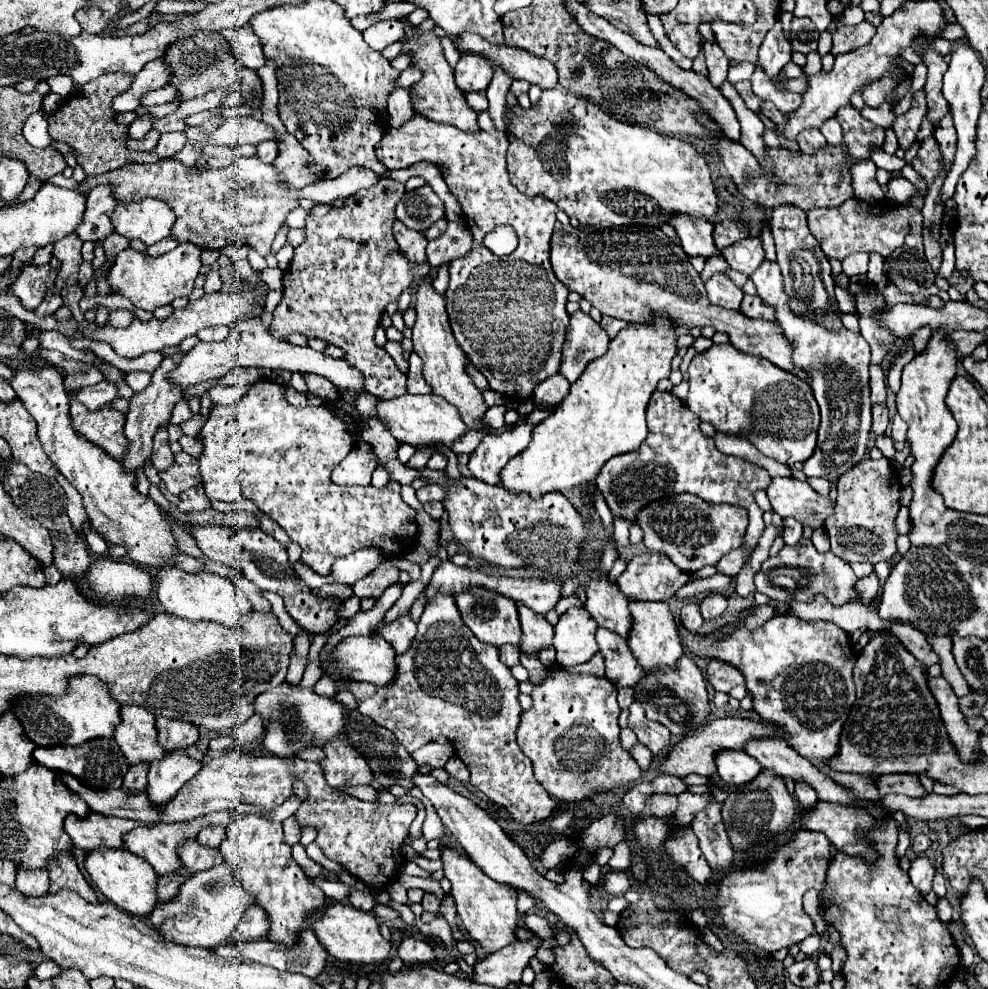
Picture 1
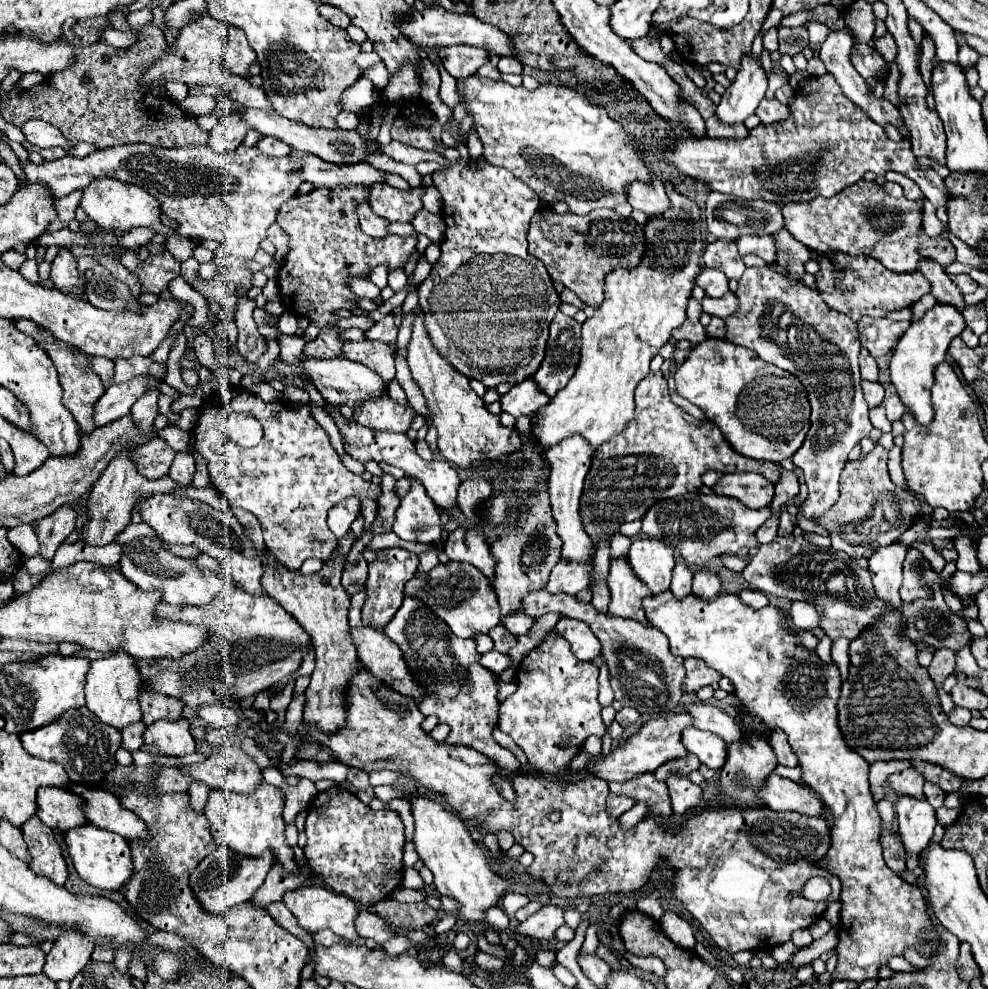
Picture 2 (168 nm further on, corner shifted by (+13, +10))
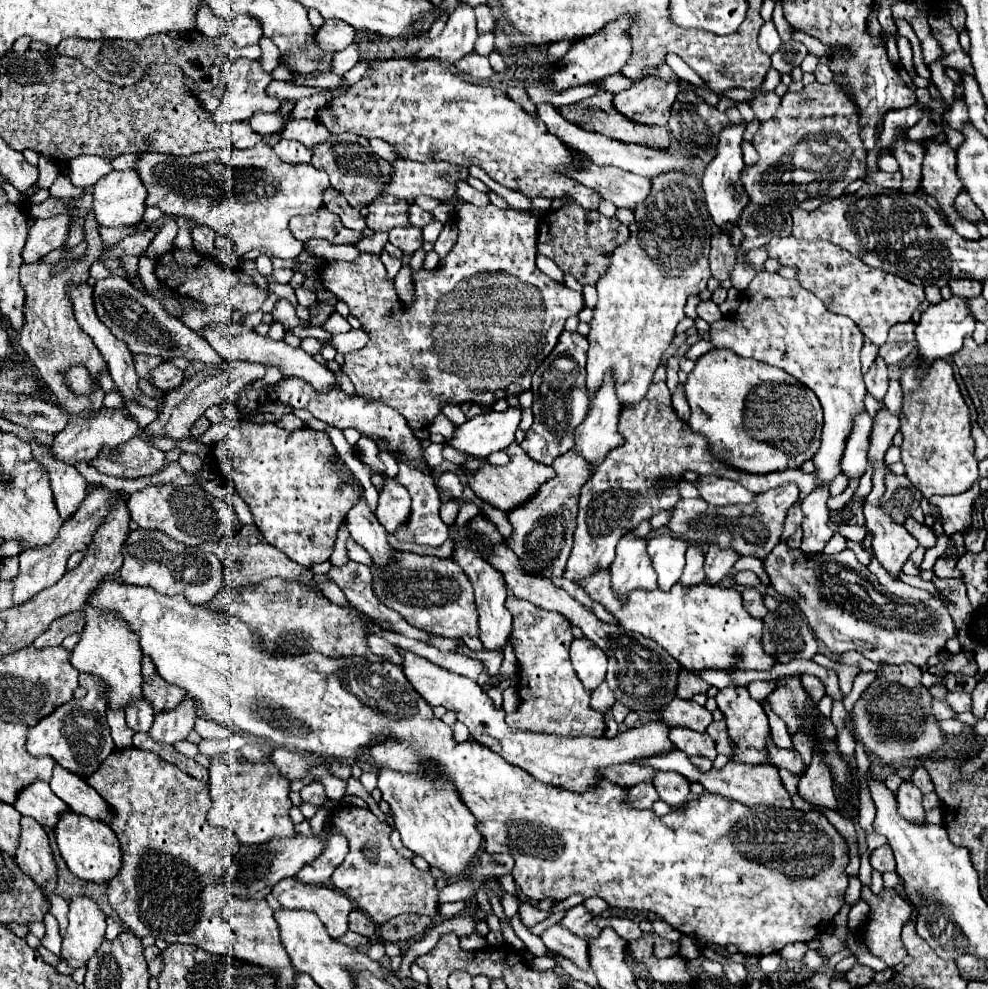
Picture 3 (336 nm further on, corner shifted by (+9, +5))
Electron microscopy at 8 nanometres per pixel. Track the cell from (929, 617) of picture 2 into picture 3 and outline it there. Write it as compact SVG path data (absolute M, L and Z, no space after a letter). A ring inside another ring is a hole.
M780 542L764 560L764 570L778 596L794 600L800 606L814 636L834 654L856 650L872 662L912 662L922 668L930 656L936 656L958 634L942 600L908 602L890 594L850 550L832 556L806 556L802 550L792 550Z

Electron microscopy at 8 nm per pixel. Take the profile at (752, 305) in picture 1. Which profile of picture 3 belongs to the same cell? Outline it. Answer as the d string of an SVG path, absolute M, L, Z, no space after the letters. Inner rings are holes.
M706 300L706 302L700 302L696 312L698 312L698 316L700 316L702 320L706 320L708 324L722 320L722 312L720 312L720 308L718 308L718 304L716 304L714 300Z

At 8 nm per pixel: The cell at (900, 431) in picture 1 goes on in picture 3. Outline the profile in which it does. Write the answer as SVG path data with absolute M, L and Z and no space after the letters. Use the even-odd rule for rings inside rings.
M896 378L890 380L890 388L888 388L888 394L884 396L884 404L890 410L890 414L900 416L900 412L902 412L902 390L900 390L900 382Z

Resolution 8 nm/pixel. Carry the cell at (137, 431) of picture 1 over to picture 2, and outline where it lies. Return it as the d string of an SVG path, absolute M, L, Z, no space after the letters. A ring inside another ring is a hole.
M122 451L118 457L114 457L110 461L110 465L106 467L106 471L102 473L102 477L94 483L86 509L88 509L88 521L82 527L82 541L92 545L92 547L102 547L108 543L114 543L116 537L126 529L126 525L130 523L132 517L132 509L134 503L138 501L138 497L142 495L154 495L154 493L172 493L176 489L182 489L184 485L178 485L176 481L170 481L170 477L158 479L158 481L150 481L146 477L142 477L134 463L130 461L130 451Z

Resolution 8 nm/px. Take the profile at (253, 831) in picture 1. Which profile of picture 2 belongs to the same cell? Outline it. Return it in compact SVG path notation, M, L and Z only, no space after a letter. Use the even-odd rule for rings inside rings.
M258 785L258 789L250 795L242 793L226 793L226 789L212 789L208 803L204 807L204 815L210 821L210 831L218 845L228 845L236 853L258 857L262 851L272 849L276 853L276 861L284 865L286 871L296 871L298 865L294 861L294 853L286 843L284 829L286 823L282 819L284 797L274 785Z

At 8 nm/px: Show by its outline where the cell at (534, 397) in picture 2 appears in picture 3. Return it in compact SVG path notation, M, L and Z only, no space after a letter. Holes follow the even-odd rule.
M510 406L504 412L488 412L482 416L474 416L466 420L462 426L456 428L454 438L448 442L456 450L474 454L474 456L488 456L506 448L514 442L514 432L522 420L522 408Z

